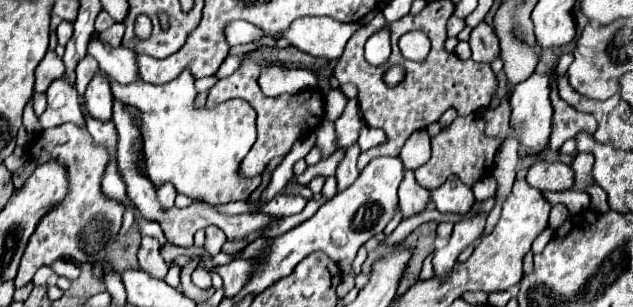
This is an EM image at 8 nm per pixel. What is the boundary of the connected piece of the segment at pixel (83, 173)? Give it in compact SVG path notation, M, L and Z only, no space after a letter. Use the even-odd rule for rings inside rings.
M64 123L54 129L42 131L42 135L30 147L32 157L38 165L56 159L70 171L70 193L64 203L56 205L36 227L30 243L22 255L20 269L16 275L16 287L24 287L32 281L34 273L42 265L50 265L56 259L72 259L74 263L102 263L108 255L110 245L116 241L122 227L122 215L126 205L102 195L100 179L108 165L108 151L100 143L92 143L92 137L84 127Z

